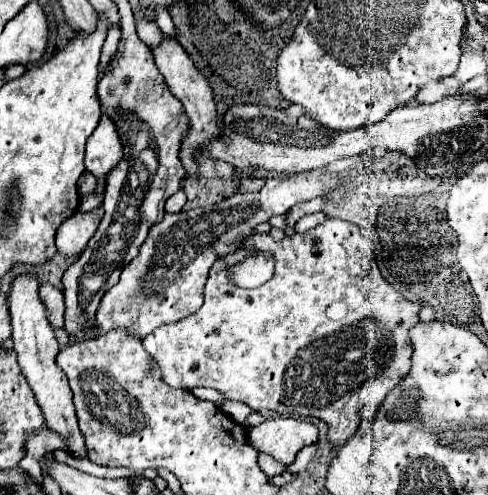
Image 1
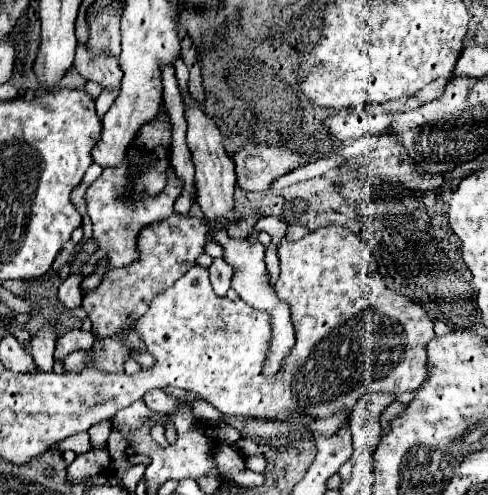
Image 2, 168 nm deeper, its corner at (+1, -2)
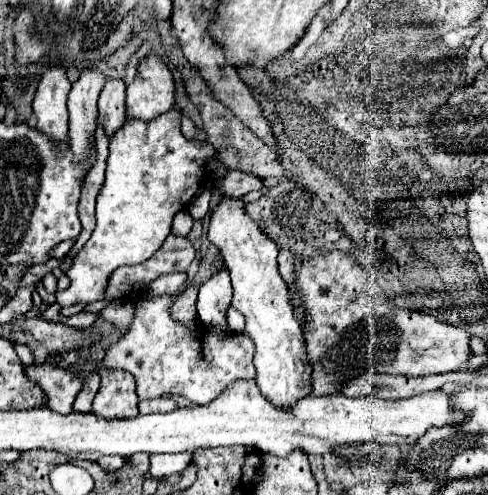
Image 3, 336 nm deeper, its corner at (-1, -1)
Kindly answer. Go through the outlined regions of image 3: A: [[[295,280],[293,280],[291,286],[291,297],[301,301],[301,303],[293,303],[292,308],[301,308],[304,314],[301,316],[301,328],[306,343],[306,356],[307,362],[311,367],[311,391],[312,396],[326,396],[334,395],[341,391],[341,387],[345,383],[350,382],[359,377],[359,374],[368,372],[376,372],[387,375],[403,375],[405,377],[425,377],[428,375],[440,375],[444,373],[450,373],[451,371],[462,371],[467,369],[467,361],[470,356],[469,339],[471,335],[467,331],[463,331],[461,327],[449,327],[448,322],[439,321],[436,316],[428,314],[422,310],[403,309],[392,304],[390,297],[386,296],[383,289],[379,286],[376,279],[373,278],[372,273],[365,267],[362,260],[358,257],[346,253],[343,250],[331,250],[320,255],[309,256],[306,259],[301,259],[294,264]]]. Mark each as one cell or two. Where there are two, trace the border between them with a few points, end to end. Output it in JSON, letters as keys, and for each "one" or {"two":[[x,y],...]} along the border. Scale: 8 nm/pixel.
{"A":"one"}

